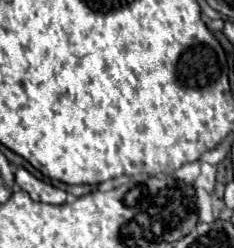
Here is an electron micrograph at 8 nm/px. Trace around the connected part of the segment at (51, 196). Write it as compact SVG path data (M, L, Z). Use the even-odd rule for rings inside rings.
M18 167L16 171L16 183L34 199L34 201L42 201L42 203L52 203L52 205L62 205L66 203L66 191L34 177L32 173L28 173L24 167Z

